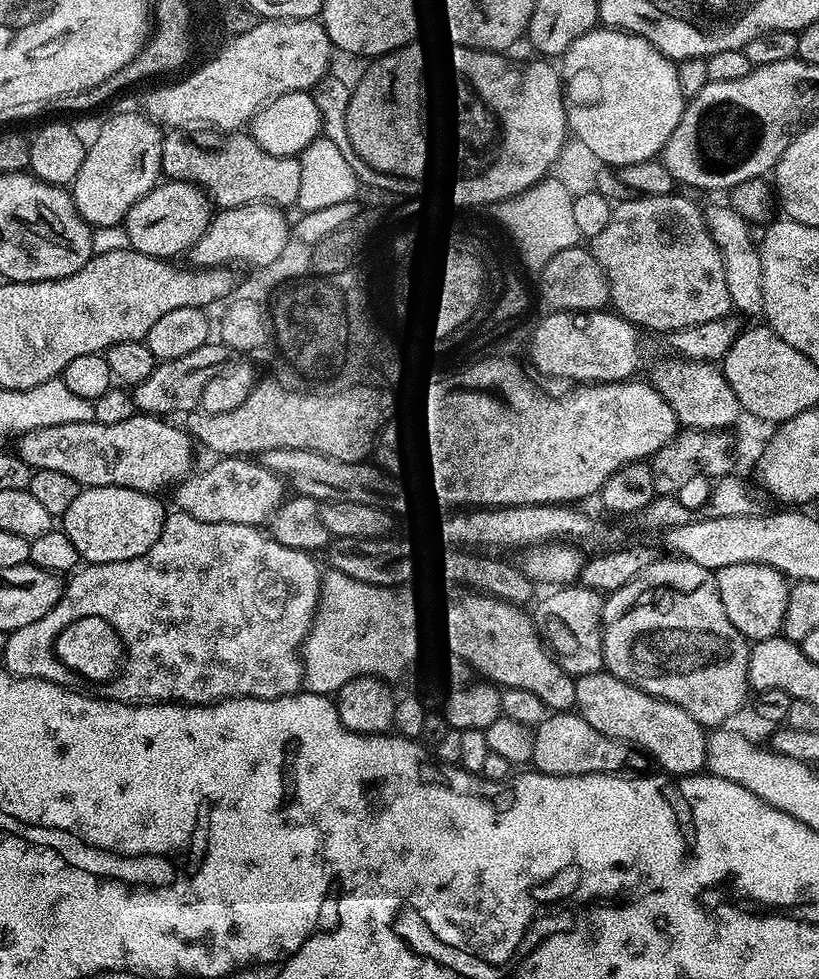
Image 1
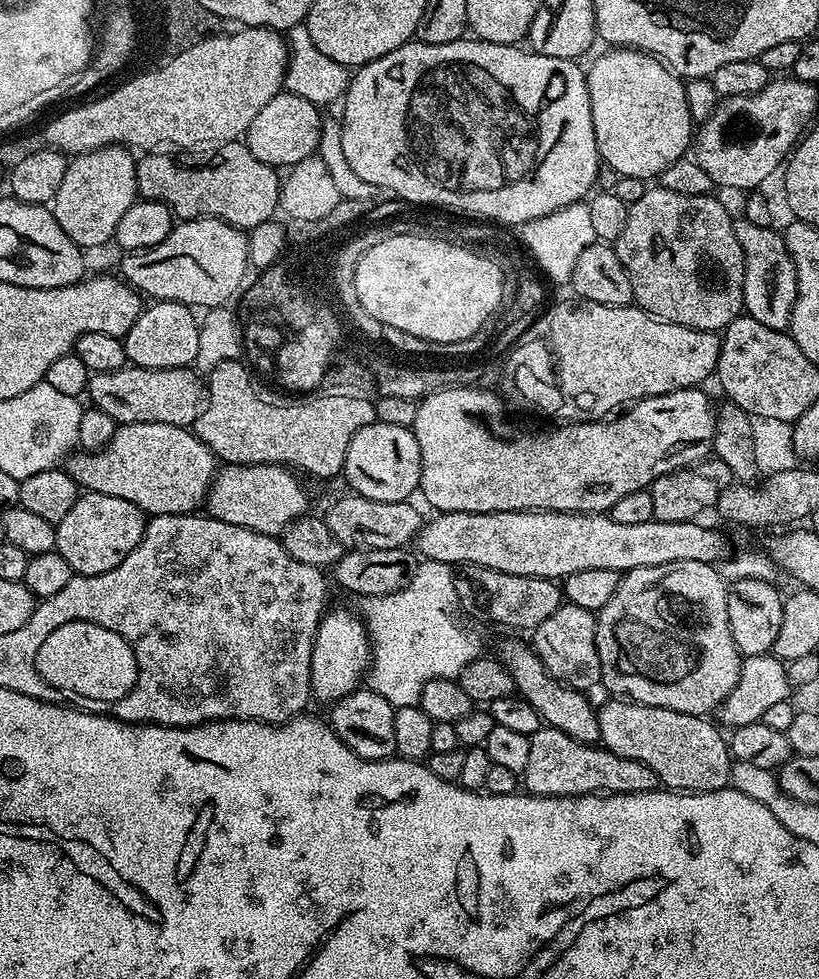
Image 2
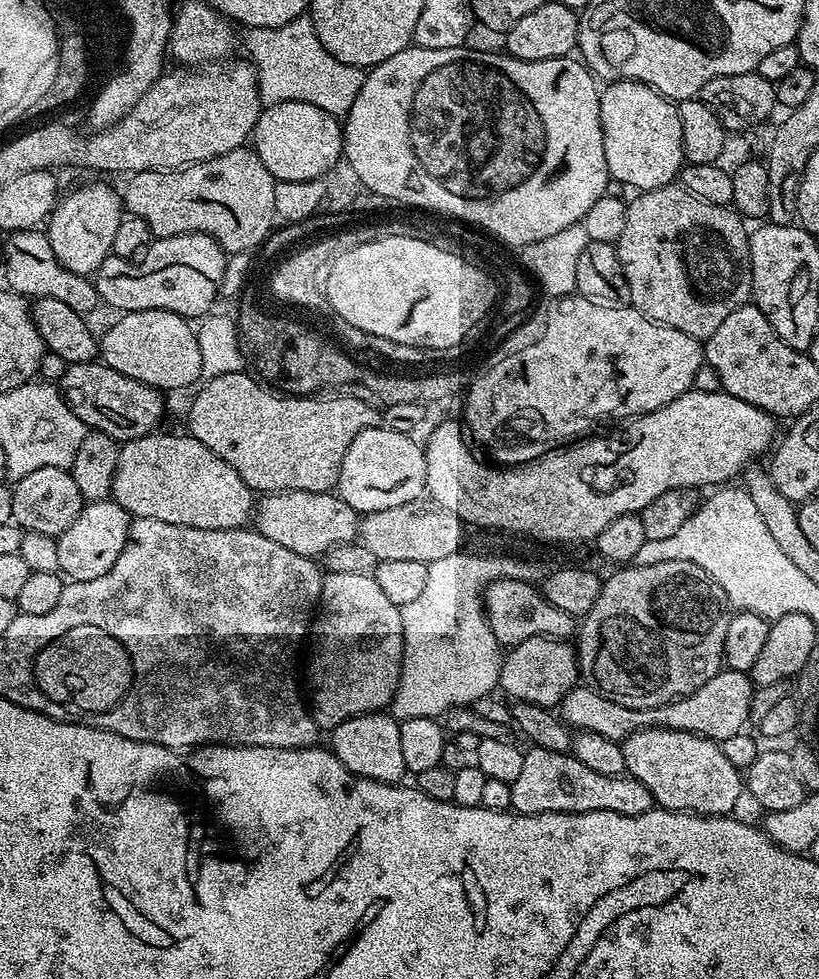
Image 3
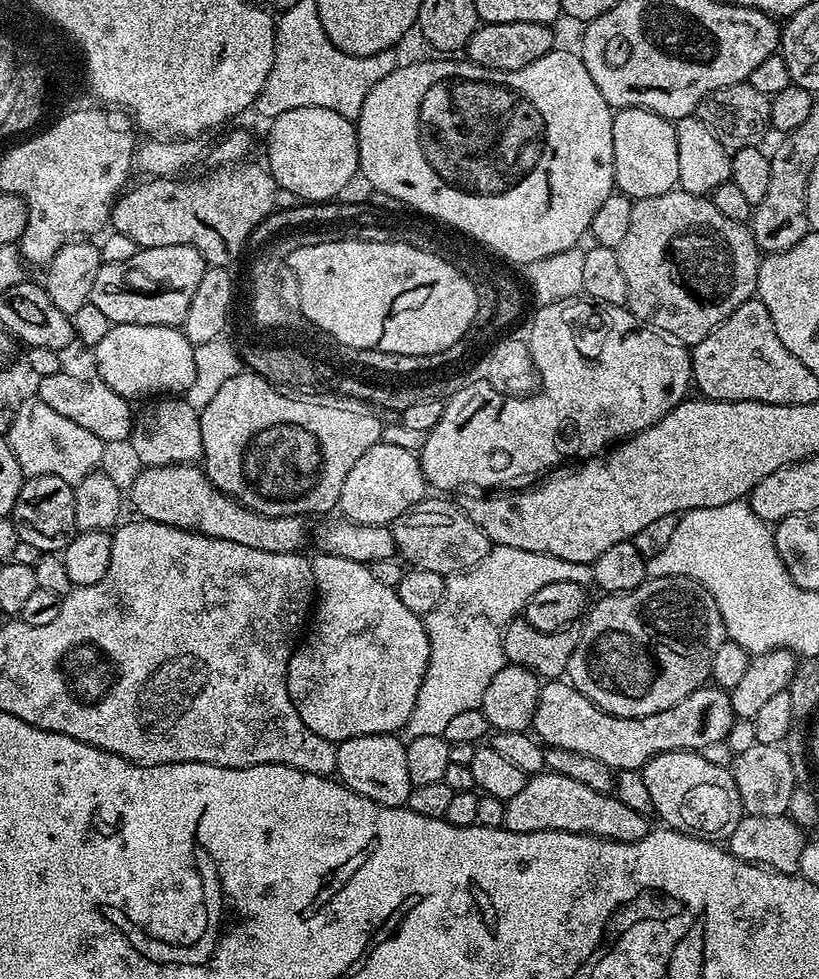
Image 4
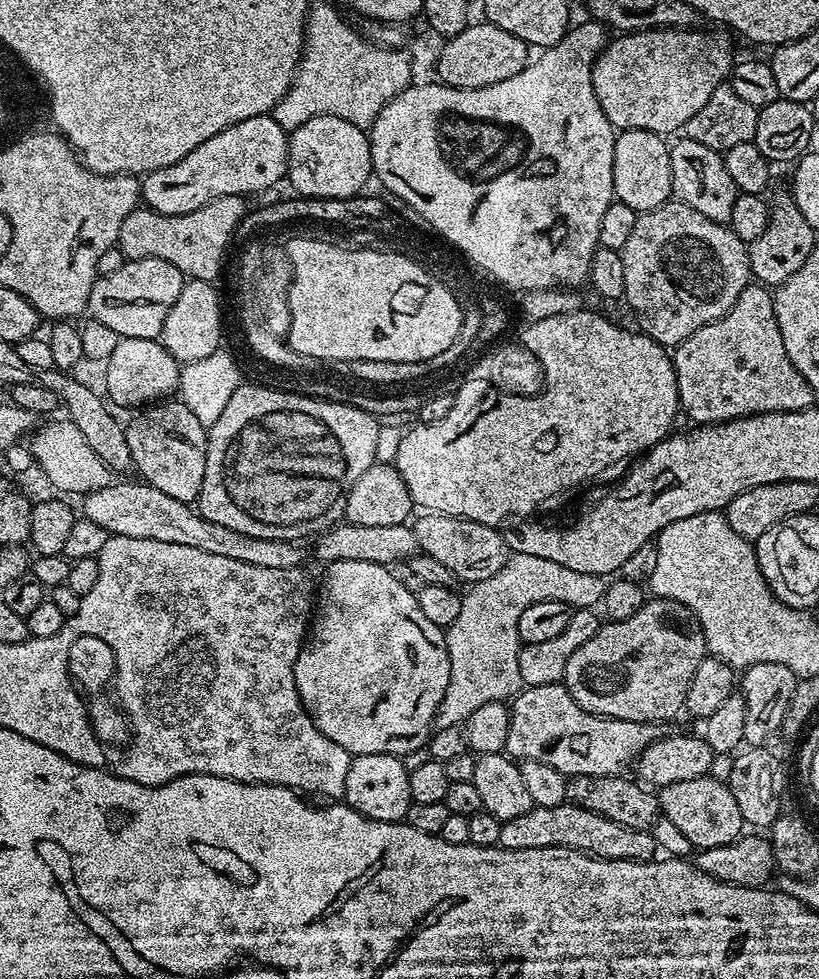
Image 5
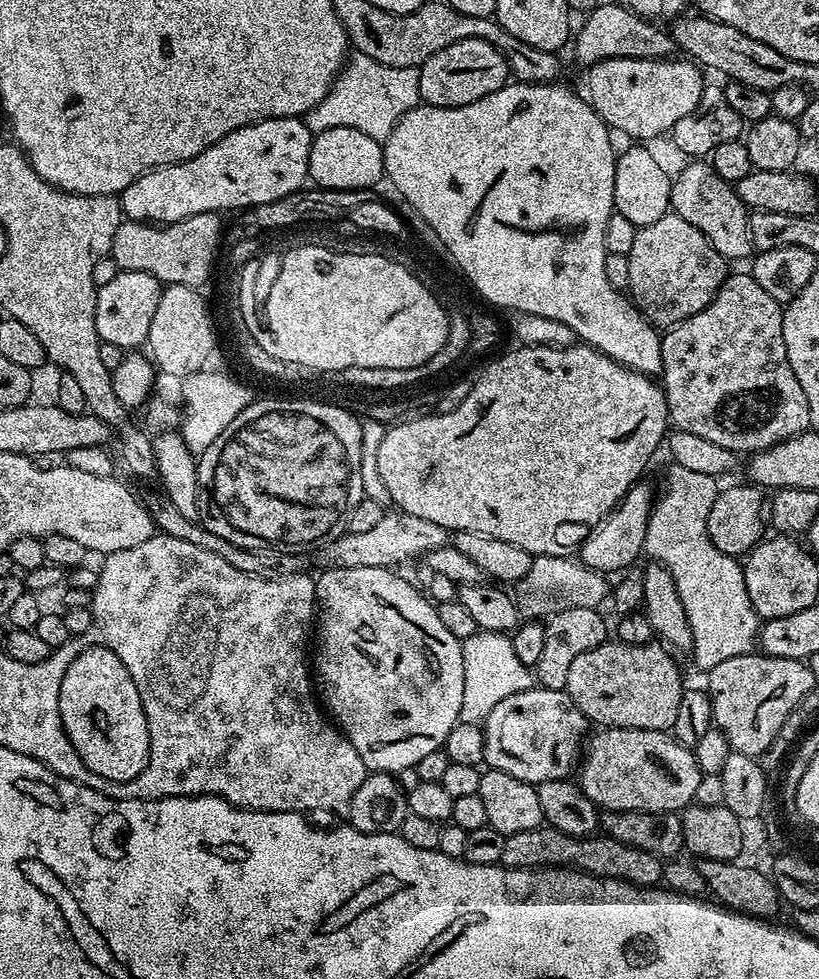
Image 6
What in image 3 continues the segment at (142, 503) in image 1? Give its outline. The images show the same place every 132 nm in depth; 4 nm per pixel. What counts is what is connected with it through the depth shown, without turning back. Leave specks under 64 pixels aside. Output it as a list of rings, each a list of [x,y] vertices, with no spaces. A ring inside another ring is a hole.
[[[111,498],[85,503],[78,518],[56,537],[60,572],[69,581],[90,582],[90,578],[102,578],[102,574],[118,562],[118,554],[122,554],[122,546],[126,546],[129,523],[128,511]]]

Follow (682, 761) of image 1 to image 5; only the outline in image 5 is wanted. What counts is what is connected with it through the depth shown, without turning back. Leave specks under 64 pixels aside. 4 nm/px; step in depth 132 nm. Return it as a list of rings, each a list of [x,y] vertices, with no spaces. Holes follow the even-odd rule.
[[[705,774],[693,780],[683,780],[663,785],[659,789],[660,811],[670,822],[682,830],[697,849],[713,848],[736,840],[745,831],[746,825],[738,810],[738,802],[734,802],[734,794],[727,783],[711,780]]]

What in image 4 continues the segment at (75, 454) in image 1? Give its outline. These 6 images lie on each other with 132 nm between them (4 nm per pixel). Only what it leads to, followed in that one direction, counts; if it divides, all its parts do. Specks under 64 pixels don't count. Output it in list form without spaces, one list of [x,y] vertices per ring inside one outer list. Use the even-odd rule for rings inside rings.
[[[195,463],[154,465],[142,467],[130,489],[132,504],[136,507],[135,515],[145,520],[162,522],[175,528],[186,528],[193,532],[202,532],[206,536],[222,538],[226,542],[238,542],[238,546],[250,546],[254,550],[270,550],[274,554],[300,552],[304,539],[309,539],[310,528],[298,516],[263,516],[238,501],[232,500],[225,492],[219,492],[208,480],[208,473]]]

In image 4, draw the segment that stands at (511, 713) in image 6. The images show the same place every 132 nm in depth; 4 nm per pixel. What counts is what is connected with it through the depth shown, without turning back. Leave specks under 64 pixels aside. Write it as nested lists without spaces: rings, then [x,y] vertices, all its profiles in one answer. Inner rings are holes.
[[[557,678],[549,680],[541,687],[538,704],[534,710],[531,731],[540,744],[550,748],[574,750],[578,754],[586,754],[590,758],[598,758],[598,762],[606,762],[614,770],[634,771],[643,769],[652,756],[663,752],[683,752],[685,750],[702,750],[713,742],[728,739],[728,732],[733,722],[732,698],[723,688],[705,686],[695,688],[682,702],[670,706],[670,710],[658,710],[658,714],[645,716],[615,716],[597,708],[590,698],[586,698],[571,682]]]

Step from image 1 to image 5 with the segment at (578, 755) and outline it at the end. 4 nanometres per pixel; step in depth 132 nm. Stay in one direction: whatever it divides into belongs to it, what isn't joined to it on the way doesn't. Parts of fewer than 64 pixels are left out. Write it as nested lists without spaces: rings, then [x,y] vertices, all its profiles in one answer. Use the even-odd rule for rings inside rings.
[[[565,802],[552,806],[534,806],[526,814],[518,814],[518,818],[503,821],[499,847],[510,850],[538,850],[546,846],[573,848],[586,852],[589,856],[597,856],[603,860],[651,860],[657,855],[658,847],[651,831],[642,828],[622,826],[622,822],[614,822],[602,814],[594,814],[594,810],[586,810],[582,806]]]

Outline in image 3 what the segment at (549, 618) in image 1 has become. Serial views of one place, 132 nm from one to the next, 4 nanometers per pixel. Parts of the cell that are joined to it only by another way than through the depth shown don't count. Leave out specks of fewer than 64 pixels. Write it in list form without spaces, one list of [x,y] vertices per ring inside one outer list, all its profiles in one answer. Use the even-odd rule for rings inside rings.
[[[535,636],[526,642],[509,647],[500,662],[499,691],[512,696],[513,701],[521,700],[537,704],[549,710],[555,709],[568,691],[577,687],[581,679],[580,662],[575,647],[568,645],[564,638]]]

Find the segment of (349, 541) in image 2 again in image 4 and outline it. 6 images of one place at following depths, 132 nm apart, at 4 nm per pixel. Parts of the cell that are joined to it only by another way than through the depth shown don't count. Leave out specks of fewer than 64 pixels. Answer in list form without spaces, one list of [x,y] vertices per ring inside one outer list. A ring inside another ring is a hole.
[[[425,498],[393,520],[390,527],[401,561],[414,568],[434,570],[434,574],[442,574],[445,578],[478,566],[490,547],[488,536],[470,522],[463,507],[456,505],[455,508],[448,500]]]

